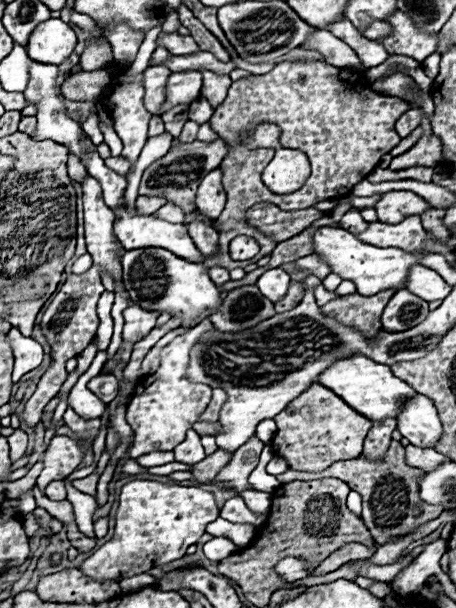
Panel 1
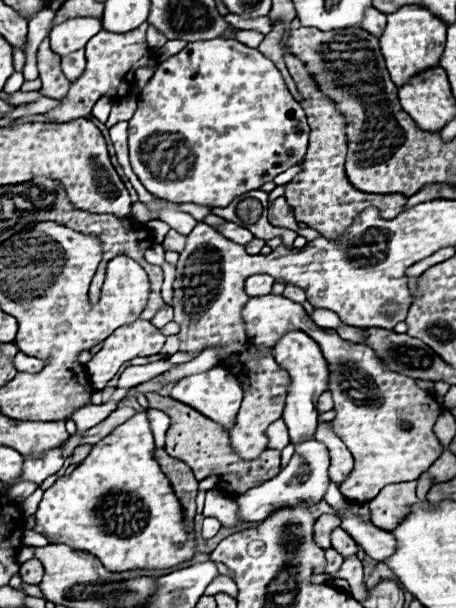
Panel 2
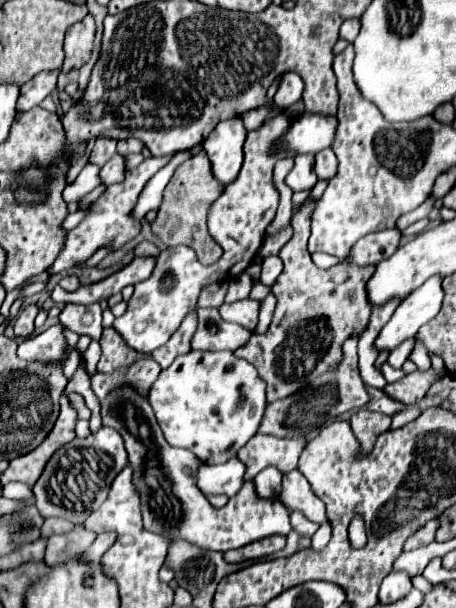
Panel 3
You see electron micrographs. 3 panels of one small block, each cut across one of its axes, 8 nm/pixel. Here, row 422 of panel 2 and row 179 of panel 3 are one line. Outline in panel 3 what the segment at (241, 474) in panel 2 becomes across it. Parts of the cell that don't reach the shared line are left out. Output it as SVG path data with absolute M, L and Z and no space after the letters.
M204 150L200 154L188 158L184 164L180 164L176 168L172 180L168 182L168 186L164 190L164 200L158 210L156 220L152 222L152 232L164 242L166 248L184 244L196 252L196 256L202 264L216 262L222 256L223 250L206 230L206 212L208 212L208 206L218 200L222 190L224 190L224 186L214 178L210 160Z

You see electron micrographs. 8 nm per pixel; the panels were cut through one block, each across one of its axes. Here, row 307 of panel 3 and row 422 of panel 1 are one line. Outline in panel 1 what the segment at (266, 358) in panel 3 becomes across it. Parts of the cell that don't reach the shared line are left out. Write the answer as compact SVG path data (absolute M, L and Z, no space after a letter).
M310 386L306 394L300 394L282 410L276 418L278 430L272 438L272 448L278 456L288 458L292 470L318 472L332 462L358 458L362 454L362 442L372 426L368 418L362 418L356 410L350 410L332 390L324 386Z

